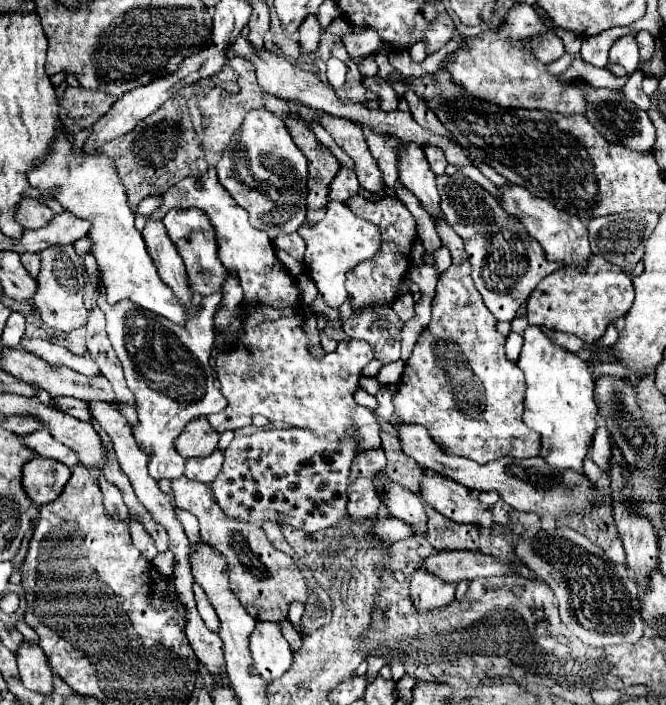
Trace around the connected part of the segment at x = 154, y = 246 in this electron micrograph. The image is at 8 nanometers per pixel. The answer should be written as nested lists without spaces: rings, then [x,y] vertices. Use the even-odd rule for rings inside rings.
[[[149,218],[141,234],[147,244],[149,256],[153,258],[159,270],[159,276],[163,278],[163,282],[167,282],[167,286],[171,286],[171,290],[175,290],[175,294],[179,294],[179,298],[183,298],[183,304],[193,314],[195,312],[191,304],[193,294],[191,290],[187,290],[187,274],[183,274],[183,260],[175,252],[175,246],[167,236],[165,226],[161,224],[159,218]]]

